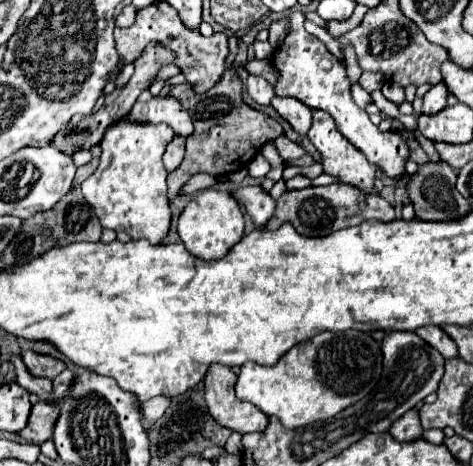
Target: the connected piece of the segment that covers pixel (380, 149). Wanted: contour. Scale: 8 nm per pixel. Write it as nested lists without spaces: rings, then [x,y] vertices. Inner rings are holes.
[[[300,10],[292,12],[288,16],[288,34],[282,46],[274,52],[272,64],[280,70],[280,80],[274,86],[278,96],[292,96],[306,104],[308,108],[318,108],[328,112],[340,134],[348,138],[356,148],[360,148],[368,162],[374,162],[378,168],[386,172],[390,178],[400,178],[404,174],[404,162],[408,160],[408,146],[406,140],[400,138],[396,132],[380,132],[378,126],[374,126],[364,110],[360,110],[352,96],[350,96],[350,82],[346,78],[346,68],[340,64],[340,60],[326,48],[322,40],[308,34],[304,28],[304,14]]]

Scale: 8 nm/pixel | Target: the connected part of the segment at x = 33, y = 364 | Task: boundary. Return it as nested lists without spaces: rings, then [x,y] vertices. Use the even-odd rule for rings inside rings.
[[[24,350],[24,364],[30,370],[32,376],[40,376],[40,378],[56,378],[66,364],[60,358],[48,356],[48,354],[38,354],[34,350]]]

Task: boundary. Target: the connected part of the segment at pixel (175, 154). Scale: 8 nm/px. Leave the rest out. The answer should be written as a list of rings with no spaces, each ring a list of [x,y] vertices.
[[[174,136],[172,142],[166,146],[166,152],[164,152],[164,166],[168,172],[176,170],[176,166],[180,166],[182,158],[184,158],[184,142],[186,138],[180,138],[180,136]]]

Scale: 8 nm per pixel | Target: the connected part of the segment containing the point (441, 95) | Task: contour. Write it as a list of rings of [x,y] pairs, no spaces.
[[[444,82],[432,86],[426,94],[424,94],[424,106],[422,106],[422,112],[424,114],[434,114],[434,112],[440,112],[444,106],[446,106],[446,100],[448,100],[448,88],[444,86]]]

